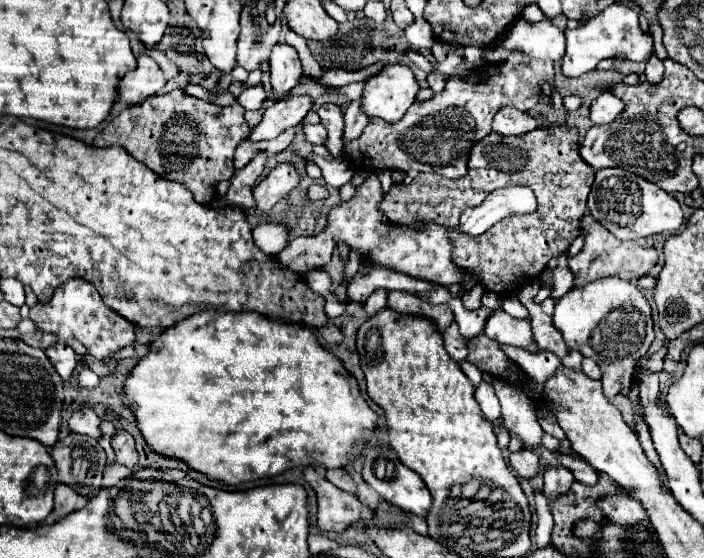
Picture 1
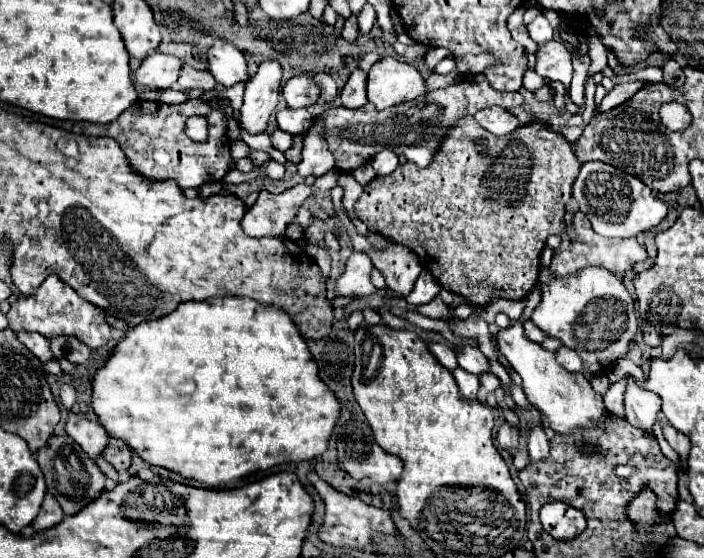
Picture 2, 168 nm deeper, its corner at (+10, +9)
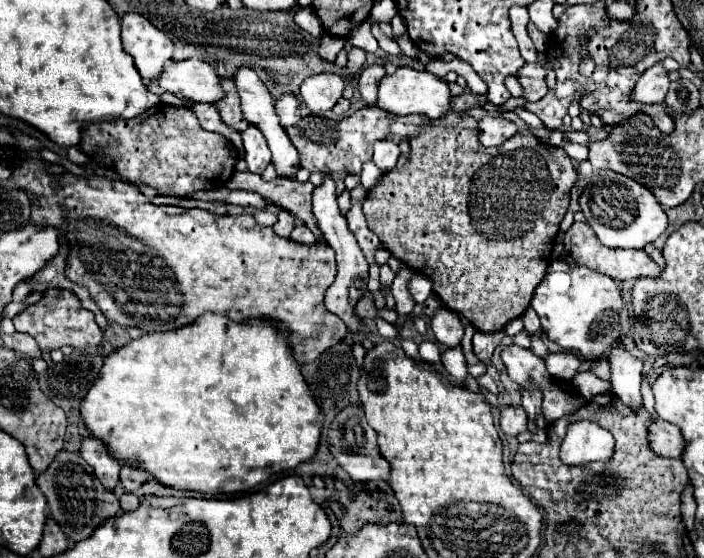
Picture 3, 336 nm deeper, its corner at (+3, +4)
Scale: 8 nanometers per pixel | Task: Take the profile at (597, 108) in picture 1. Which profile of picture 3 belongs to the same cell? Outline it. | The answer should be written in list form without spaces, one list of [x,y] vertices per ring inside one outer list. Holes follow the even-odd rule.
[[[655,63],[651,69],[647,69],[637,87],[631,93],[631,99],[635,99],[637,103],[663,103],[665,101],[665,93],[669,89],[669,79],[667,79],[667,71],[663,69],[661,63]]]

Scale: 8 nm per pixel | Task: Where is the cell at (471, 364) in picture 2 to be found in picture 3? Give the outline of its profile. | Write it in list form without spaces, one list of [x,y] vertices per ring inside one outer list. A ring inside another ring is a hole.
[[[445,307],[439,309],[431,319],[431,329],[443,347],[447,347],[447,349],[461,347],[463,325],[451,309],[445,309]]]

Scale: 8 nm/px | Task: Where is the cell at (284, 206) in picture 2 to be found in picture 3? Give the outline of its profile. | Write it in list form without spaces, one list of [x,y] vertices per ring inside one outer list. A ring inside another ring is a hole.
[[[281,211],[277,217],[277,223],[273,225],[273,231],[281,237],[289,237],[291,229],[293,229],[293,217],[287,211]]]

